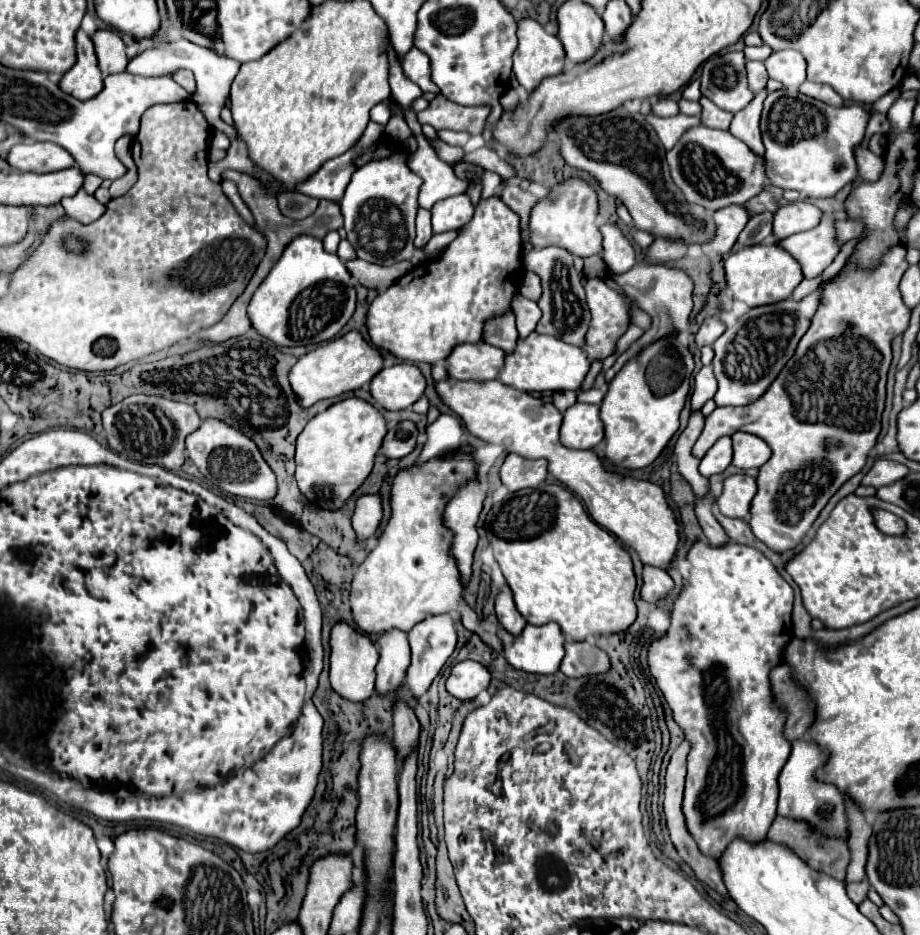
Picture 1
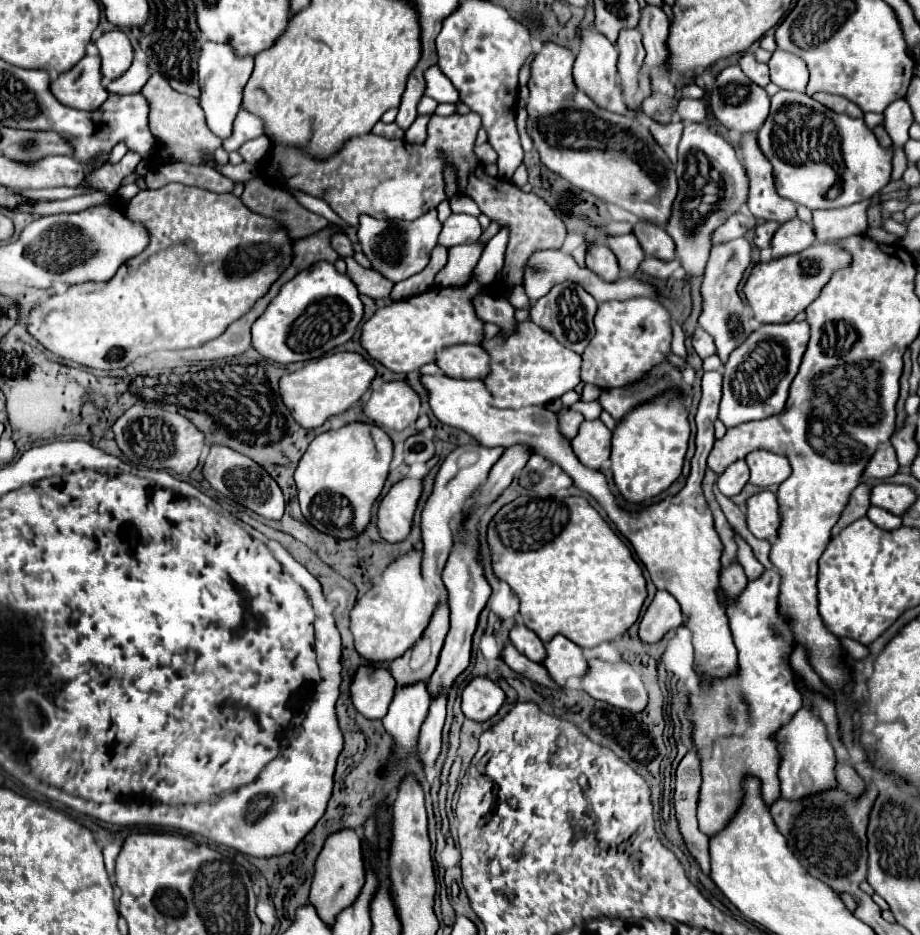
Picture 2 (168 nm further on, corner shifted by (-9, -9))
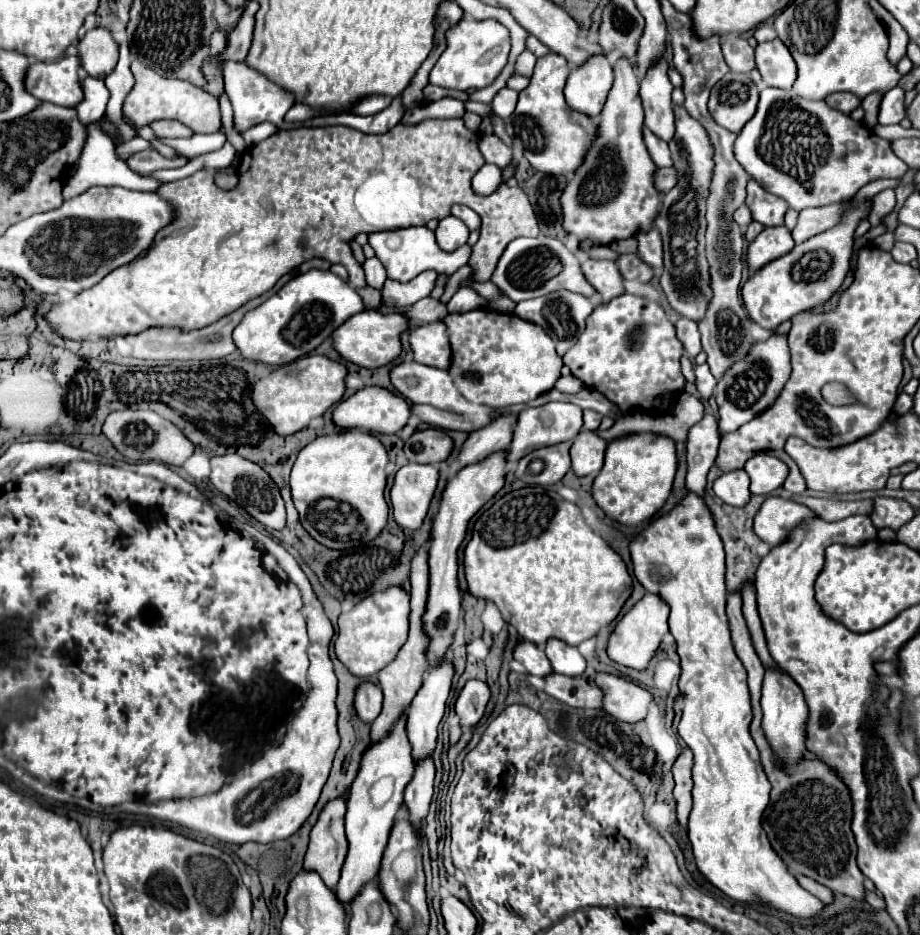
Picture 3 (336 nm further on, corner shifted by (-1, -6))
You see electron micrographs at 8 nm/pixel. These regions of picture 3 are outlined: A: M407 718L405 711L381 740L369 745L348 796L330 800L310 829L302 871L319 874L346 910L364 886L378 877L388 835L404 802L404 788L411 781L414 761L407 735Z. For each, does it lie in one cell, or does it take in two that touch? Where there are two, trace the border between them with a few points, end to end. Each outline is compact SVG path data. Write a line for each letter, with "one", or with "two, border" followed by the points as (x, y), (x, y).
A: two, border (346, 797), (344, 827), (347, 852), (340, 869), (340, 878), (336, 883), (335, 890)

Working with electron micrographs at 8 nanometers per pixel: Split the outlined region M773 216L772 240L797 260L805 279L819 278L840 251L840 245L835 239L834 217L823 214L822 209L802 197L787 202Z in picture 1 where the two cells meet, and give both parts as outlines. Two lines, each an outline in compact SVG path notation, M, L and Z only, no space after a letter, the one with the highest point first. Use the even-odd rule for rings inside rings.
M800 197L791 203L787 202L773 216L772 240L777 242L787 236L818 226L818 223L822 221L823 213L818 206Z
M823 214L818 226L778 240L777 246L789 252L801 266L804 278L819 278L840 251L835 239L835 219Z

